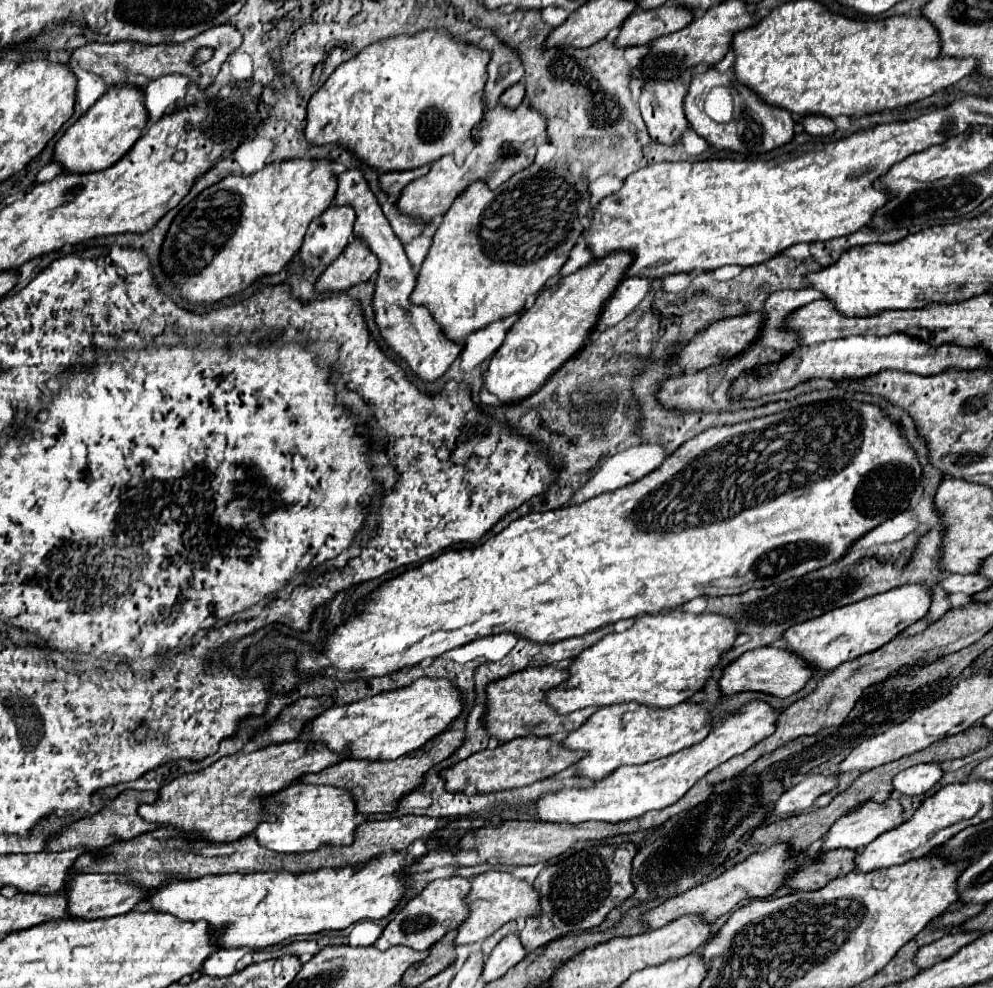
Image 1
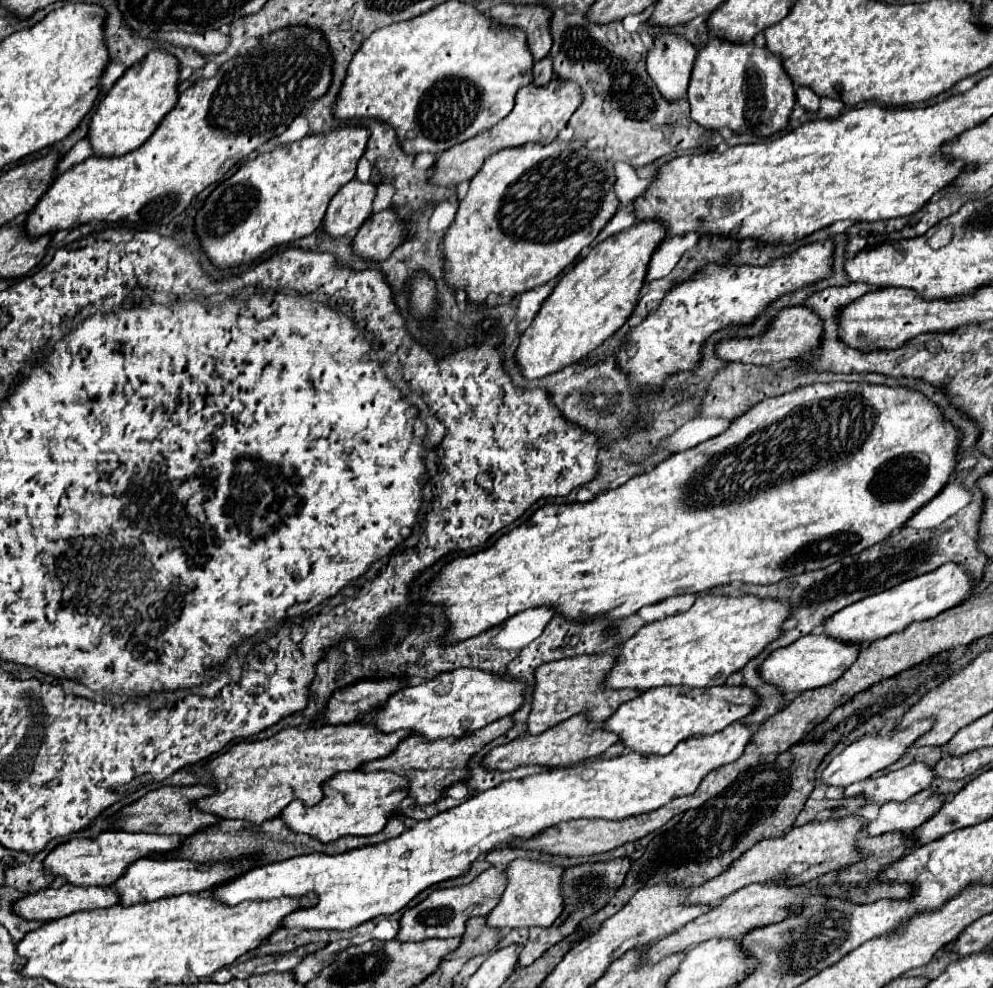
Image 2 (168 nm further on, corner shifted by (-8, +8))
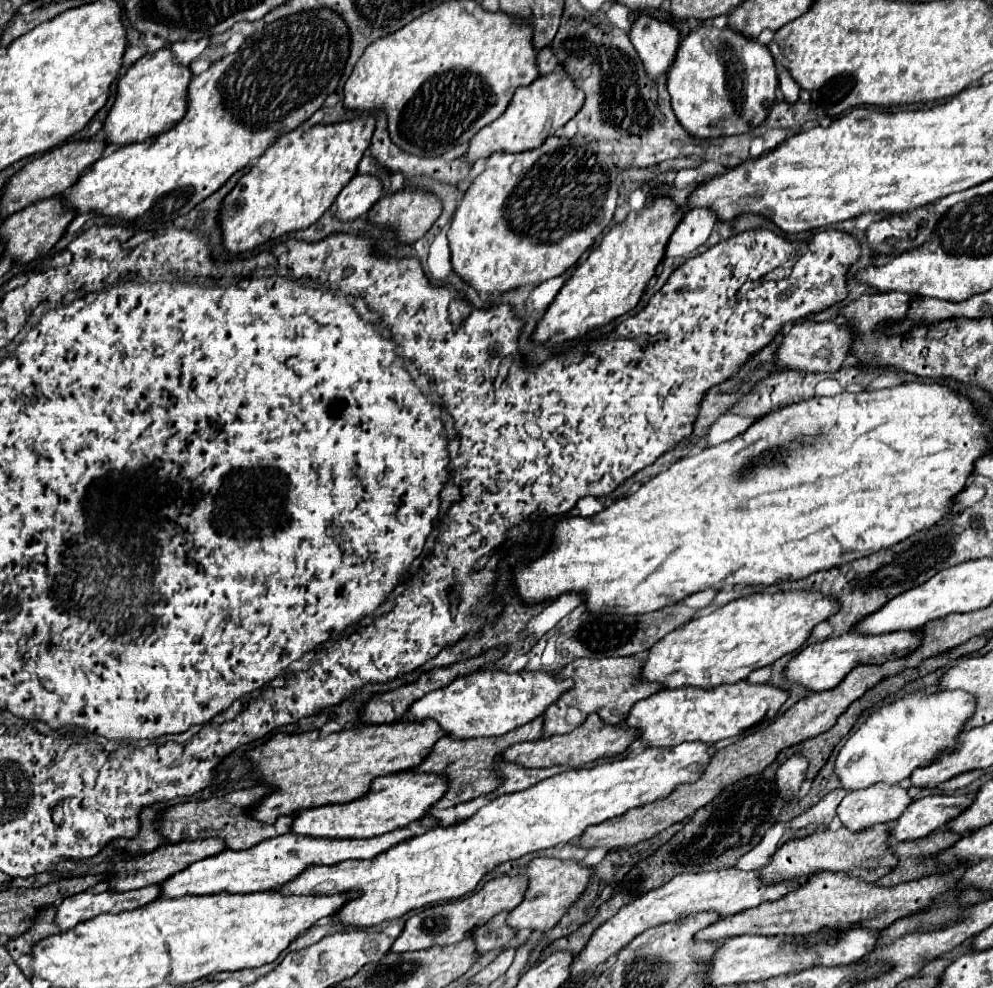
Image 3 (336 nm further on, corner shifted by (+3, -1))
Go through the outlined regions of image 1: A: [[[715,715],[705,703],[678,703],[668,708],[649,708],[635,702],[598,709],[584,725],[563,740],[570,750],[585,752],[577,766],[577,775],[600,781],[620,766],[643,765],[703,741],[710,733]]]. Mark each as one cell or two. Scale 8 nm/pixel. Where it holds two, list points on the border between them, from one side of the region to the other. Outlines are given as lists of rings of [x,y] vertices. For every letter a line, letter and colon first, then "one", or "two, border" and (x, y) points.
A: one

